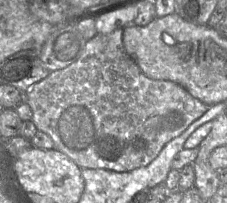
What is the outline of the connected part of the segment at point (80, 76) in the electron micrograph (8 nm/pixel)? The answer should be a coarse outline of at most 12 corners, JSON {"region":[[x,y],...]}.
{"region":[[120,28],[29,87],[80,168],[145,167],[210,107]]}

